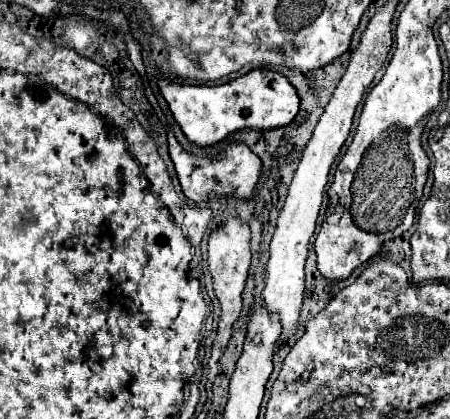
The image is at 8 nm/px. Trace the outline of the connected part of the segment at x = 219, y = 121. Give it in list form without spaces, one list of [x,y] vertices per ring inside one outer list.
[[[254,69],[230,83],[214,87],[184,87],[160,79],[160,91],[186,139],[198,147],[214,147],[242,129],[270,131],[286,127],[298,113],[296,89],[276,71]]]

